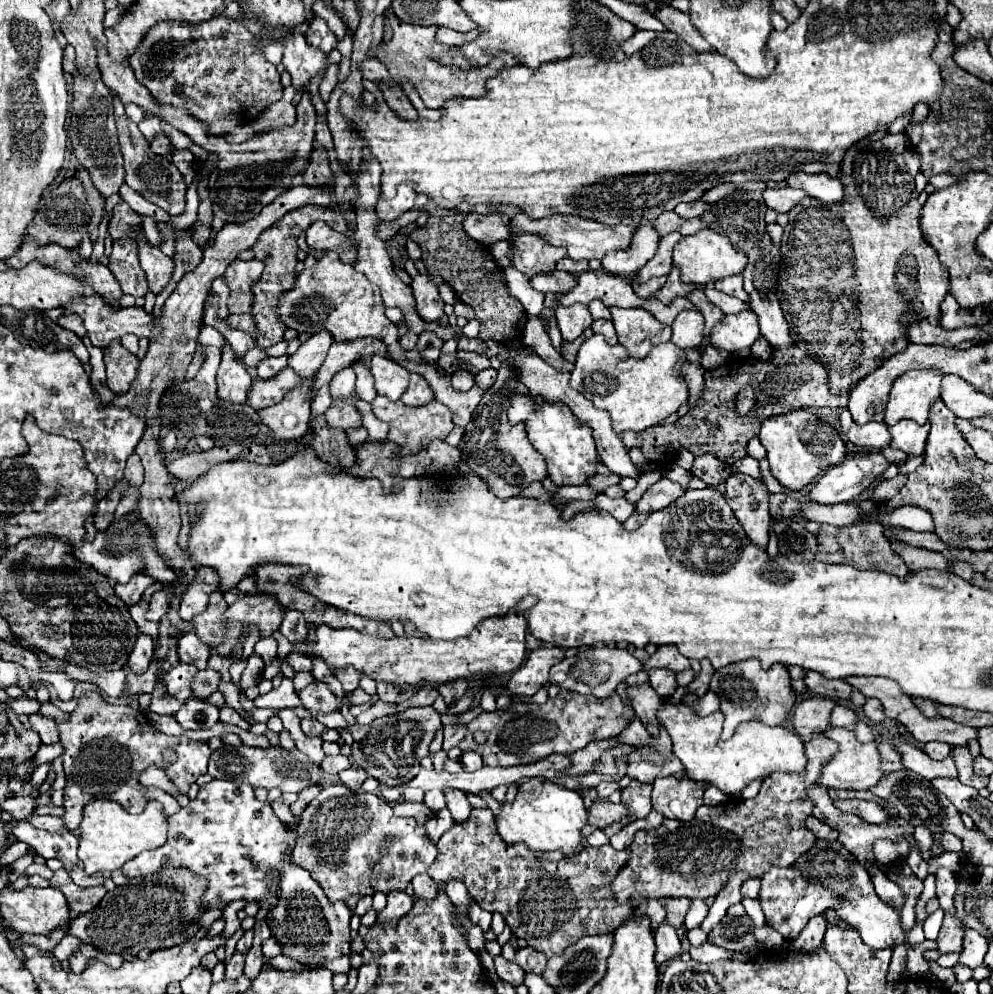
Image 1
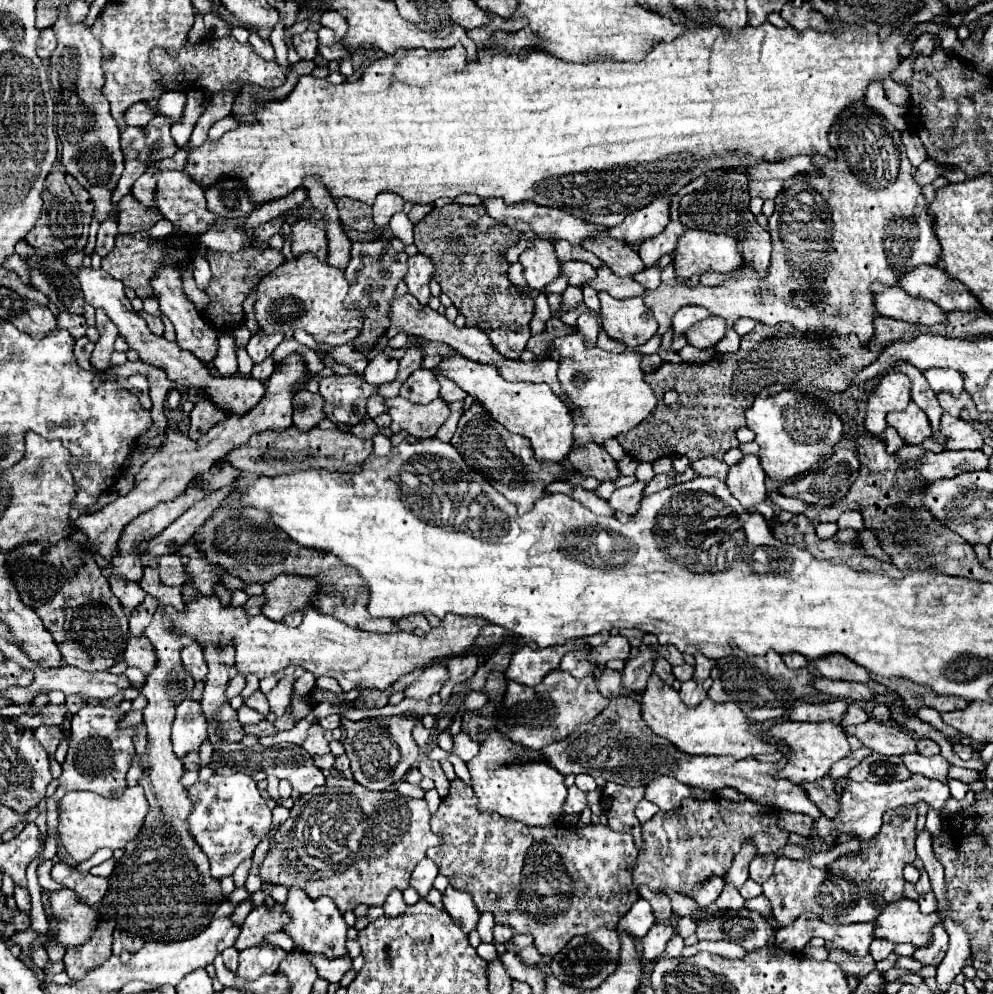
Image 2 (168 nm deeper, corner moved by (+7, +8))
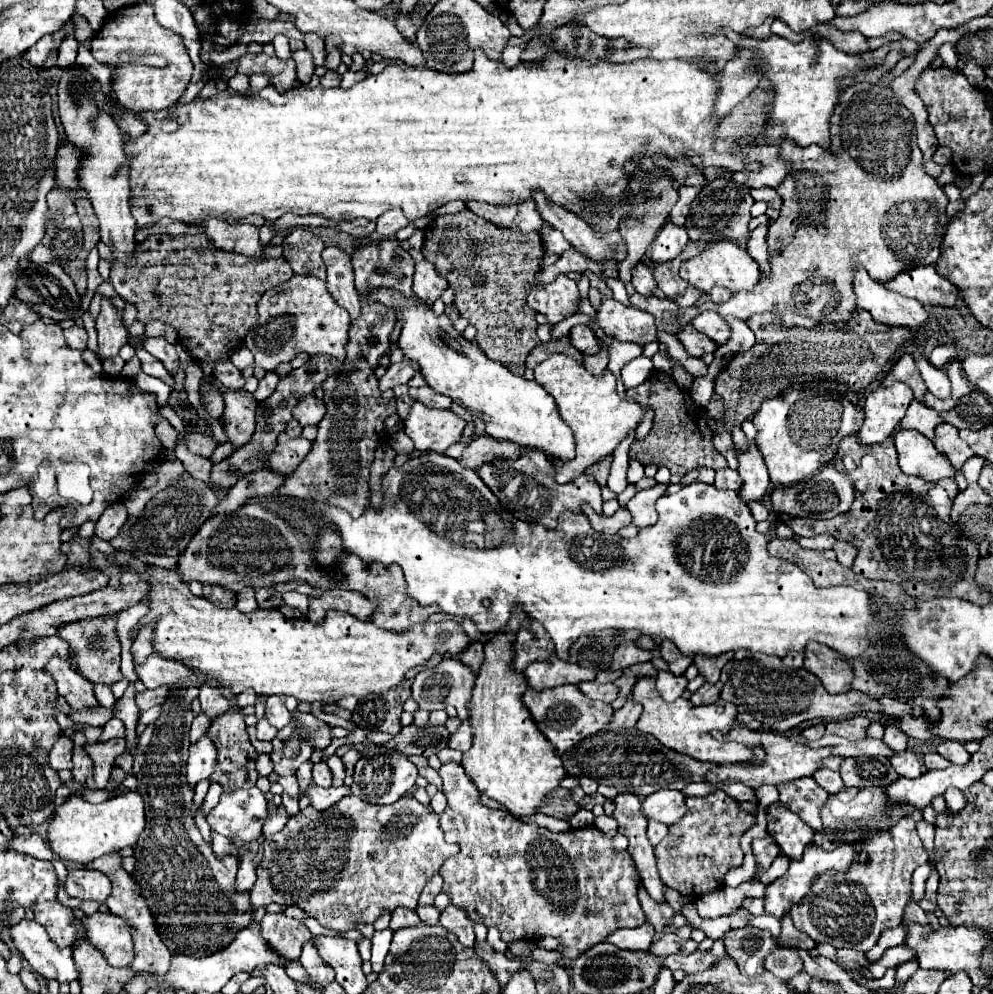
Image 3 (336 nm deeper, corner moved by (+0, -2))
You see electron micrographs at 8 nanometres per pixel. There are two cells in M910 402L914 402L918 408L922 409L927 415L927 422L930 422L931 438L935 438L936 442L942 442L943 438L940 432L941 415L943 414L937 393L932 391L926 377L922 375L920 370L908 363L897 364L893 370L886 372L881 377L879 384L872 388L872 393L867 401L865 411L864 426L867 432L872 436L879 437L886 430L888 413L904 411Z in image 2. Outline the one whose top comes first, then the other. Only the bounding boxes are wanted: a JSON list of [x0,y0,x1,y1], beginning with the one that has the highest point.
[[894,362,943,442],[864,370,911,437]]

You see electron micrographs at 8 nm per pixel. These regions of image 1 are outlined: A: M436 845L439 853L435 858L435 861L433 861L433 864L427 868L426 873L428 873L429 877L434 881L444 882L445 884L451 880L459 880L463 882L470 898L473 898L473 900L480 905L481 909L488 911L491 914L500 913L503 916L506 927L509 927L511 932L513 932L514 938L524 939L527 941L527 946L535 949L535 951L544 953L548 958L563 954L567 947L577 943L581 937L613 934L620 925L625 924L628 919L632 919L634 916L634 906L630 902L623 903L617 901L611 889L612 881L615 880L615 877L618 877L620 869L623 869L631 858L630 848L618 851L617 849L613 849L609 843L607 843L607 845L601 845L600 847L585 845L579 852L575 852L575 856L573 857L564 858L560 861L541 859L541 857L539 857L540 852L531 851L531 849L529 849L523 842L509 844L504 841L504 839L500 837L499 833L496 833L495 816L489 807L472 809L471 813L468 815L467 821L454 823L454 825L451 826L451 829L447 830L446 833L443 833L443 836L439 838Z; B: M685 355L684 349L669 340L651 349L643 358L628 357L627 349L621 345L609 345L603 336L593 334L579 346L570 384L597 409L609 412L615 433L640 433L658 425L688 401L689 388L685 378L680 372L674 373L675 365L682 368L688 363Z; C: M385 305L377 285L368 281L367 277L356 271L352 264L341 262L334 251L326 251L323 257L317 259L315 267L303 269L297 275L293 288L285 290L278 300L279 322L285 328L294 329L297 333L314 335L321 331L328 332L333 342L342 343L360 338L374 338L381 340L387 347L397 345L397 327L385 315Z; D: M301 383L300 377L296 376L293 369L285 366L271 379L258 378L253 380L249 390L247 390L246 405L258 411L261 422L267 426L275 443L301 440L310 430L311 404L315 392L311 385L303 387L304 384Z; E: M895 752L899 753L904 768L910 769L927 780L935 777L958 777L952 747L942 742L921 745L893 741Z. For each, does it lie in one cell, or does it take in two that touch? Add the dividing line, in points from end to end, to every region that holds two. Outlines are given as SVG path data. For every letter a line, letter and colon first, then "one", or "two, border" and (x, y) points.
A: one
B: one
C: one
D: two, border (301, 384), (293, 386), (276, 403), (264, 406), (258, 412)
E: two, border (922, 746), (922, 749), (932, 759), (941, 760), (949, 756)

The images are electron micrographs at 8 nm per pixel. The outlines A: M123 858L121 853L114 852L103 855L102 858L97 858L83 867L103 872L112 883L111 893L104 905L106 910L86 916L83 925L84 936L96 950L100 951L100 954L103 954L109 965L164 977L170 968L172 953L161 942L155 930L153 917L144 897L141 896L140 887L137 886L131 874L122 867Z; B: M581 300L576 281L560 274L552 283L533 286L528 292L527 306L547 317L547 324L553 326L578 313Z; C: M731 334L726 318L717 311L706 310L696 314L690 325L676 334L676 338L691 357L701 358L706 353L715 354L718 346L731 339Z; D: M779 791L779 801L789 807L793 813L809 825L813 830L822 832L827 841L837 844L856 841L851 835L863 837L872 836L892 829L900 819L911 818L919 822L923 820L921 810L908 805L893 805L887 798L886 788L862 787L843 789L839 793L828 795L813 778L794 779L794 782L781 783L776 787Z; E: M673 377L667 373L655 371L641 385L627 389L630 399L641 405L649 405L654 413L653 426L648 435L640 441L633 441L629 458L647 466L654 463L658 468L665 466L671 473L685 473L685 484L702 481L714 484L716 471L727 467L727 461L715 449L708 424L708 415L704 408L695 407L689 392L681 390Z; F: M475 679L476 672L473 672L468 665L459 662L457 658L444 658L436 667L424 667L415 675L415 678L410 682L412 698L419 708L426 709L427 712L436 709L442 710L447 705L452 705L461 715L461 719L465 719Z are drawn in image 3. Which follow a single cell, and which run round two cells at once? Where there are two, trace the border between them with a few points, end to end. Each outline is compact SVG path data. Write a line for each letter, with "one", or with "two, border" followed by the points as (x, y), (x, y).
A: two, border (105, 910), (120, 916), (131, 929), (135, 953), (129, 965), (130, 967)
B: one
C: two, border (690, 324), (706, 334), (718, 345)
D: two, border (829, 795), (820, 807), (819, 816), (822, 823), (822, 831)
E: two, border (715, 472), (711, 468), (703, 466), (688, 470), (685, 473)
F: one

